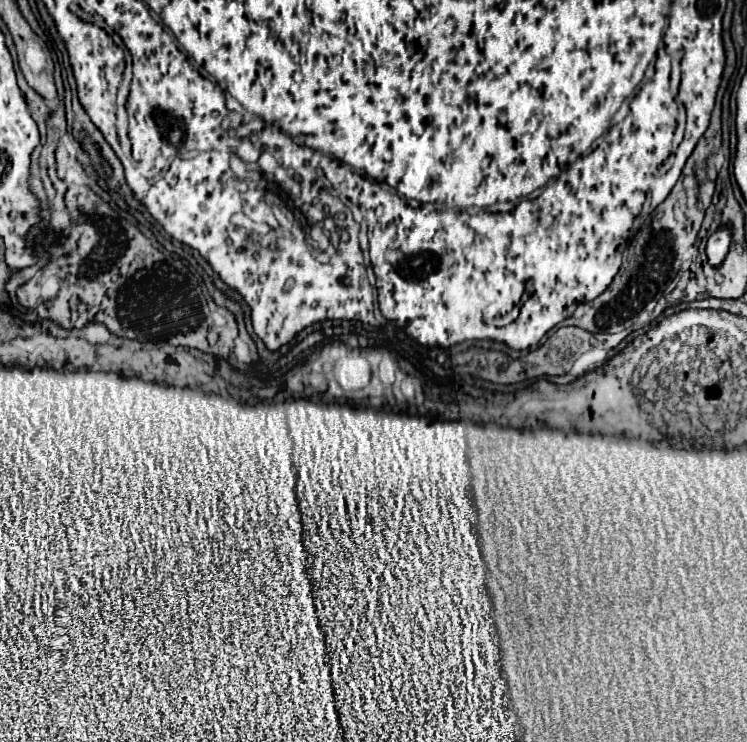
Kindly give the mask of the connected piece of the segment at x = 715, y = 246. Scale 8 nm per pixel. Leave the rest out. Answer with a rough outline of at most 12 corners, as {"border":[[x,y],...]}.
{"border":[[716,230],[706,254],[712,266],[720,266],[728,246],[730,230]]}

